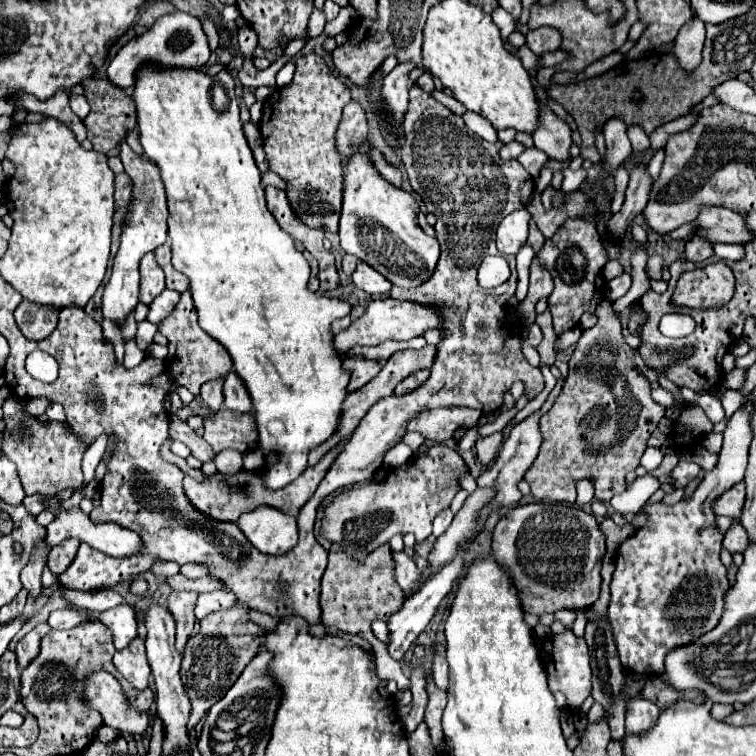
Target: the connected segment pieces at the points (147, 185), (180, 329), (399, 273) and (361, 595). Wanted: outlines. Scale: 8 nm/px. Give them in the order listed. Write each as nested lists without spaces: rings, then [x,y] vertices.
[[[123,142],[119,146],[119,158],[125,166],[125,172],[129,174],[131,182],[133,182],[133,204],[127,212],[127,218],[123,220],[123,228],[121,228],[121,246],[119,246],[119,252],[115,254],[115,260],[113,260],[113,272],[111,272],[111,278],[109,282],[105,284],[103,288],[103,300],[101,300],[101,312],[103,316],[107,316],[109,320],[113,320],[117,326],[123,326],[125,318],[129,316],[129,312],[135,310],[137,306],[137,298],[139,298],[139,260],[147,254],[147,252],[153,252],[157,246],[165,244],[167,240],[167,216],[169,216],[169,210],[167,210],[167,196],[165,196],[165,188],[163,188],[163,180],[159,176],[159,168],[155,166],[153,160],[147,160],[147,156],[139,156],[131,150],[131,146],[127,142]]]
[[[191,292],[181,294],[181,302],[171,312],[171,316],[159,324],[159,332],[169,340],[169,346],[167,346],[169,354],[165,358],[165,370],[173,382],[173,386],[185,386],[189,392],[193,392],[197,396],[199,388],[205,382],[225,378],[233,370],[231,356],[227,356],[227,350],[199,328]]]
[[[369,144],[361,146],[345,160],[343,210],[339,222],[341,248],[367,262],[399,288],[421,286],[431,276],[439,260],[439,242],[435,236],[427,236],[421,230],[417,214],[417,200],[409,192],[389,184],[375,170],[369,156]]]
[[[333,544],[329,550],[329,564],[321,580],[321,610],[323,610],[323,624],[335,626],[337,630],[353,636],[361,636],[371,642],[373,652],[375,652],[375,662],[377,662],[377,676],[381,680],[395,680],[399,690],[409,688],[409,678],[403,674],[401,664],[395,662],[389,652],[385,650],[385,644],[375,638],[371,632],[371,622],[373,620],[387,620],[393,612],[397,612],[403,606],[403,590],[395,582],[391,566],[391,548],[389,544],[383,544],[371,552],[371,556],[363,564],[355,564],[339,544]]]

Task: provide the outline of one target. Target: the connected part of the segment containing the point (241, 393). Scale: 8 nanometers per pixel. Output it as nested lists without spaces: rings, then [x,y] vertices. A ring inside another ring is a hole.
[[[231,372],[227,376],[227,380],[223,384],[223,396],[225,396],[223,406],[227,410],[239,412],[239,414],[245,414],[245,412],[251,412],[253,410],[251,398],[247,396],[247,390],[243,388],[243,382],[239,380],[239,376],[235,376],[235,372]]]

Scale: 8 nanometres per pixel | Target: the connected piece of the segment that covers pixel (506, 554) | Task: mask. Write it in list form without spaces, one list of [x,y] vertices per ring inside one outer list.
[[[527,504],[527,506],[517,506],[513,510],[509,510],[501,520],[499,524],[495,526],[495,532],[493,532],[493,556],[499,560],[499,564],[507,566],[507,570],[511,572],[513,580],[515,580],[515,586],[519,588],[519,594],[523,596],[523,610],[529,612],[529,614],[535,614],[535,616],[541,616],[541,614],[553,614],[557,610],[581,610],[581,608],[589,608],[595,604],[595,600],[599,598],[599,590],[601,590],[601,560],[605,556],[605,536],[595,520],[593,514],[587,514],[579,508],[571,508],[571,506],[565,506],[565,504]]]

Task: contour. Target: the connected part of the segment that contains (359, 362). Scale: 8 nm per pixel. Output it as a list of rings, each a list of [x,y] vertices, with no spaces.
[[[353,356],[353,358],[347,358],[345,368],[351,372],[351,382],[349,382],[347,390],[355,392],[361,386],[365,386],[373,376],[379,374],[381,364],[377,360],[367,360],[363,356]]]

